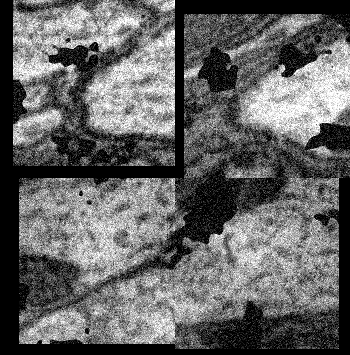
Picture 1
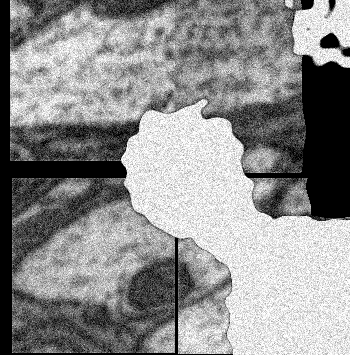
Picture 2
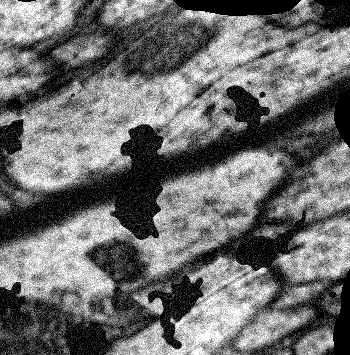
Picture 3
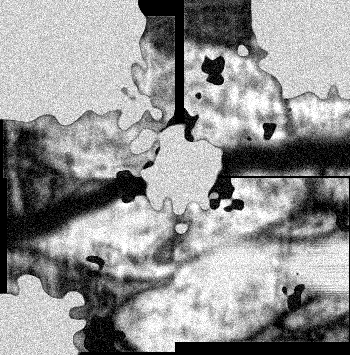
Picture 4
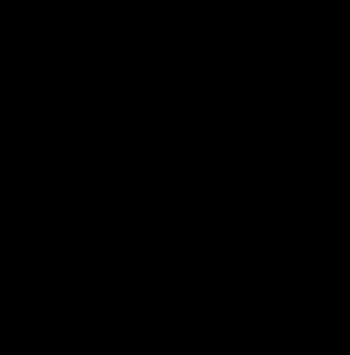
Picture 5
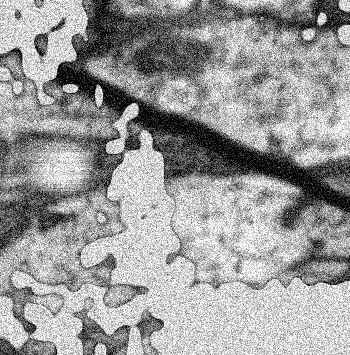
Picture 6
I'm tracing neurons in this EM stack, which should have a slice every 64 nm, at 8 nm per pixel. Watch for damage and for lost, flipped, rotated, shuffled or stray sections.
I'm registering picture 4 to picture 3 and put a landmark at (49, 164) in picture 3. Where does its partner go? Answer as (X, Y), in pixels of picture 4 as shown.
(105, 153)

